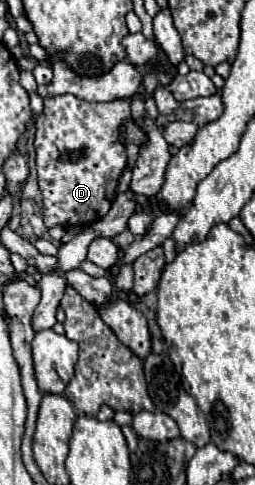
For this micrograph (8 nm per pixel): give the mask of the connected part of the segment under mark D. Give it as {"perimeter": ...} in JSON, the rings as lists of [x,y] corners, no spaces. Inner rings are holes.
{"perimeter":[[[72,94],[44,100],[44,114],[36,116],[36,170],[40,190],[44,194],[44,222],[48,228],[62,224],[74,226],[94,222],[108,214],[122,170],[126,168],[126,148],[118,142],[114,126],[130,116],[126,100],[84,102]],[[84,148],[84,158],[78,162],[60,162],[64,150]]]}

